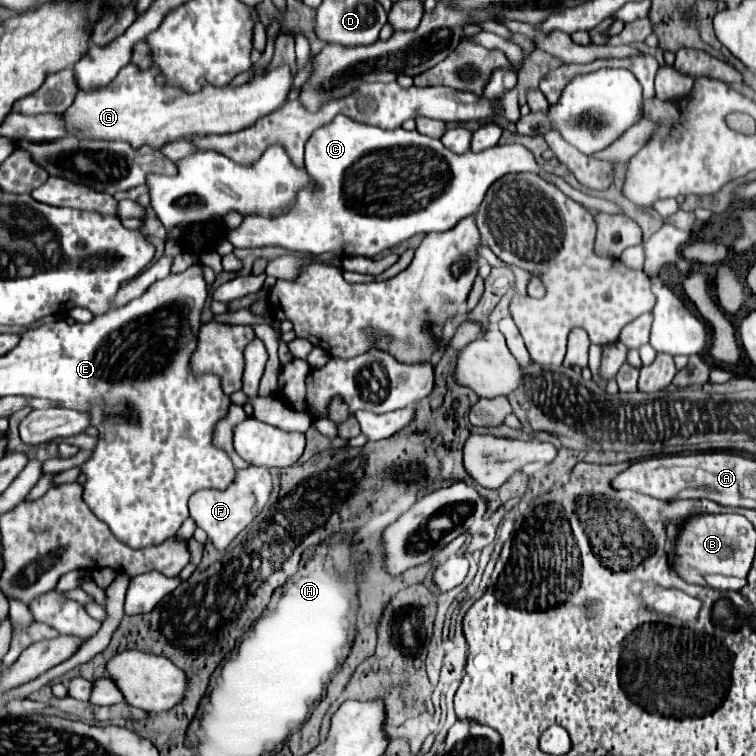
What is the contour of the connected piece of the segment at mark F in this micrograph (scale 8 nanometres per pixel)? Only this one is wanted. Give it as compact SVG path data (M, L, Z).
M245 467L237 469L237 475L233 483L225 491L195 491L189 499L189 513L197 527L201 527L207 537L213 541L217 549L225 549L237 533L241 533L265 507L267 499L271 495L271 475L265 467Z

